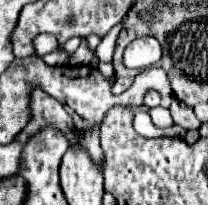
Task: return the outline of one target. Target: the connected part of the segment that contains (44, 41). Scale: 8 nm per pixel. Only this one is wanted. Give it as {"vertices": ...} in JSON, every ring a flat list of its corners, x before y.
{"vertices":[[40,34,34,40,34,46,36,46,38,56,44,56,44,54,50,54,50,52,54,52,58,48,58,40,52,34]]}

